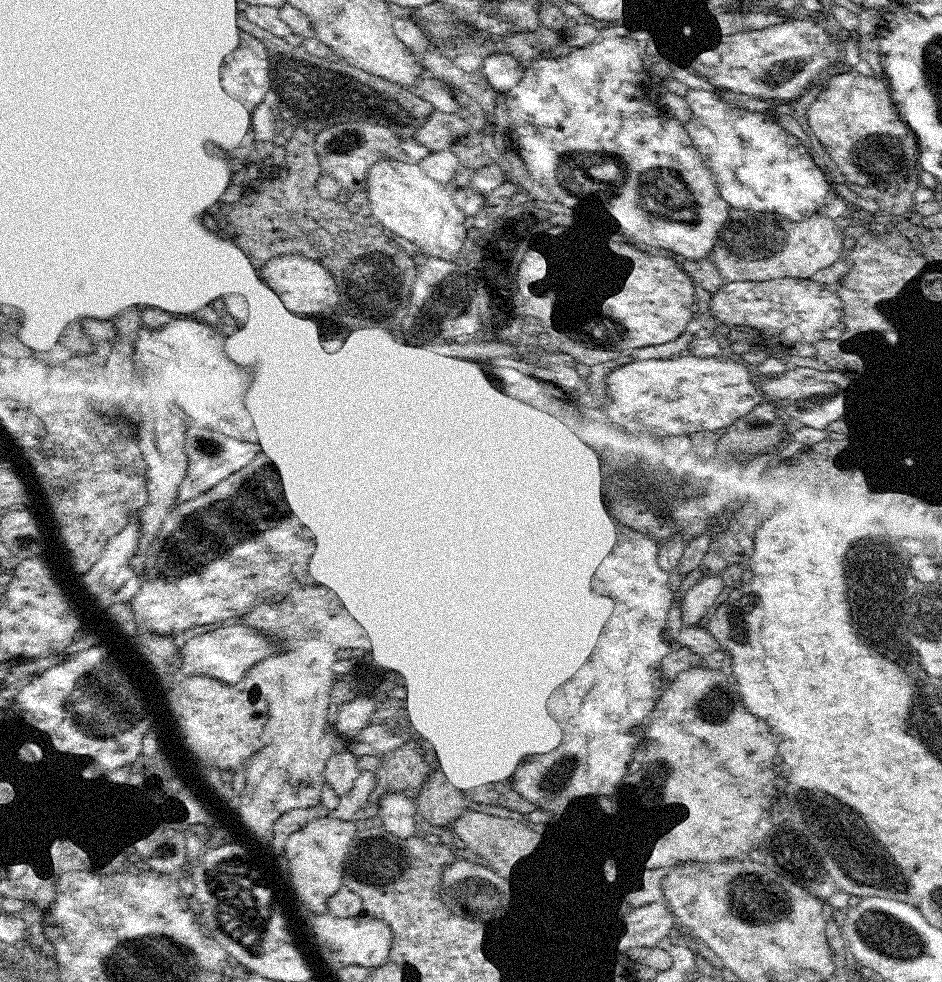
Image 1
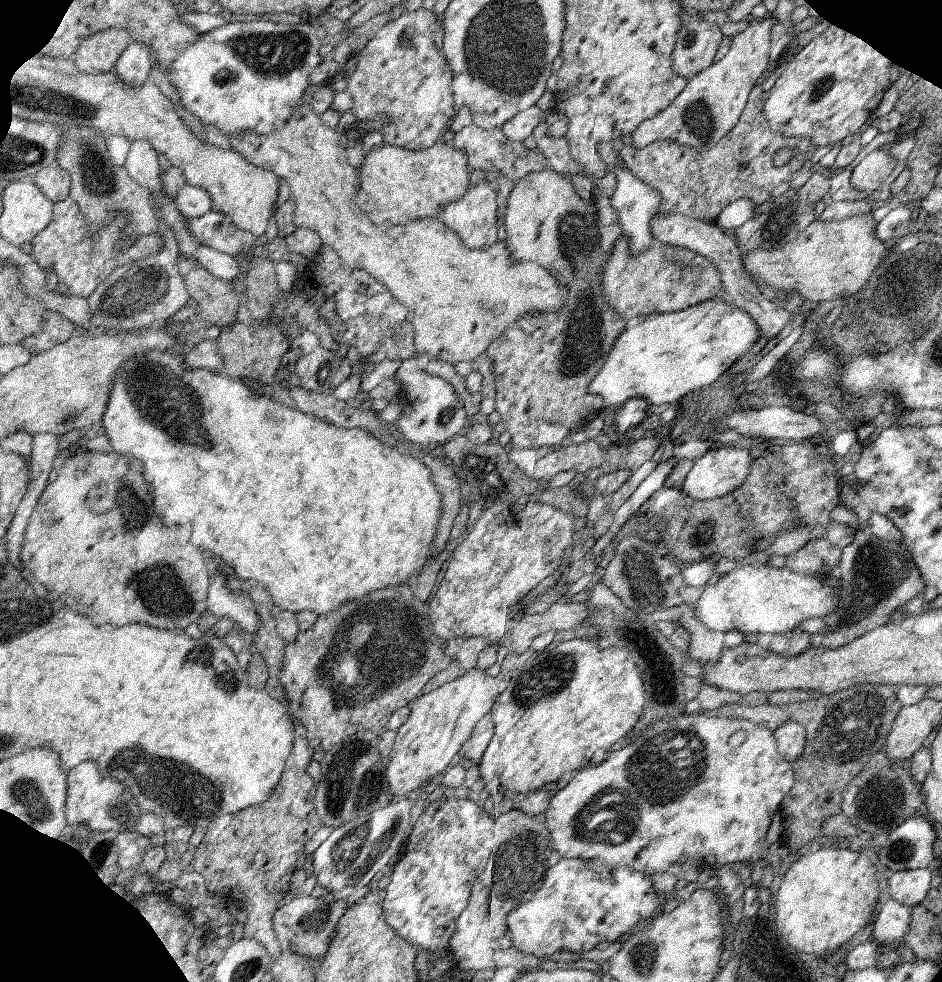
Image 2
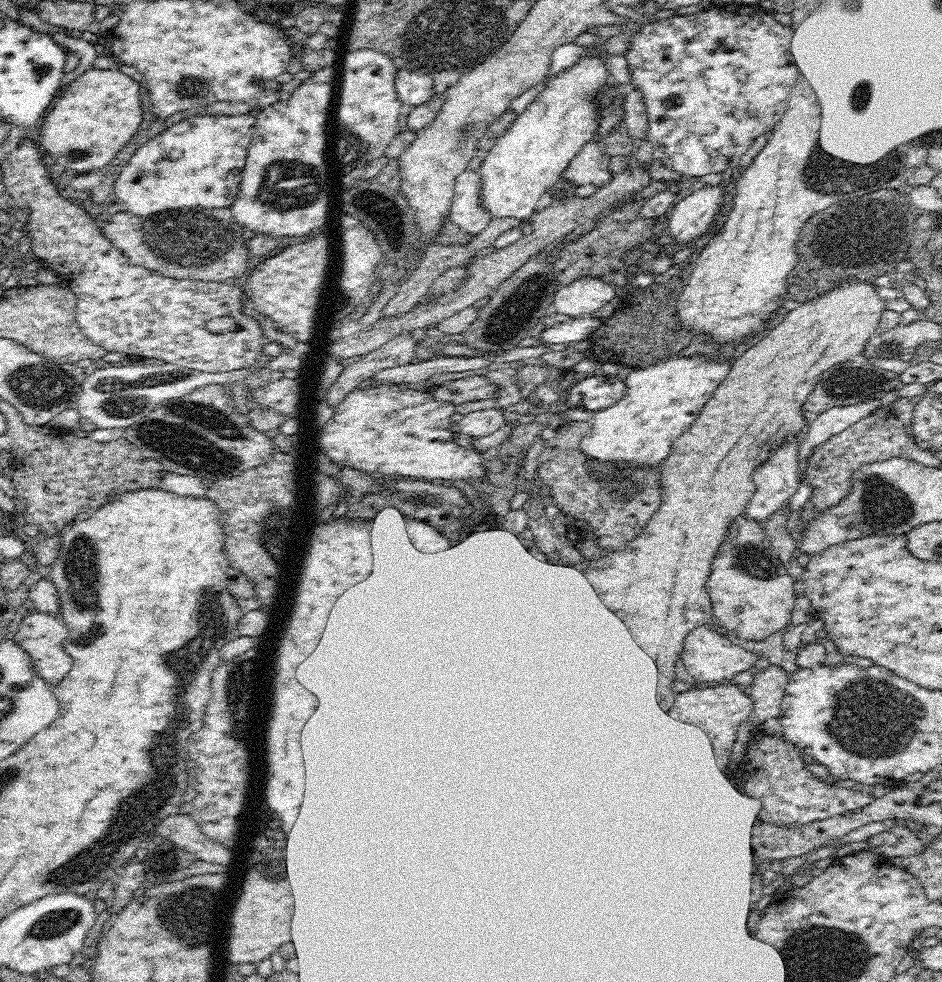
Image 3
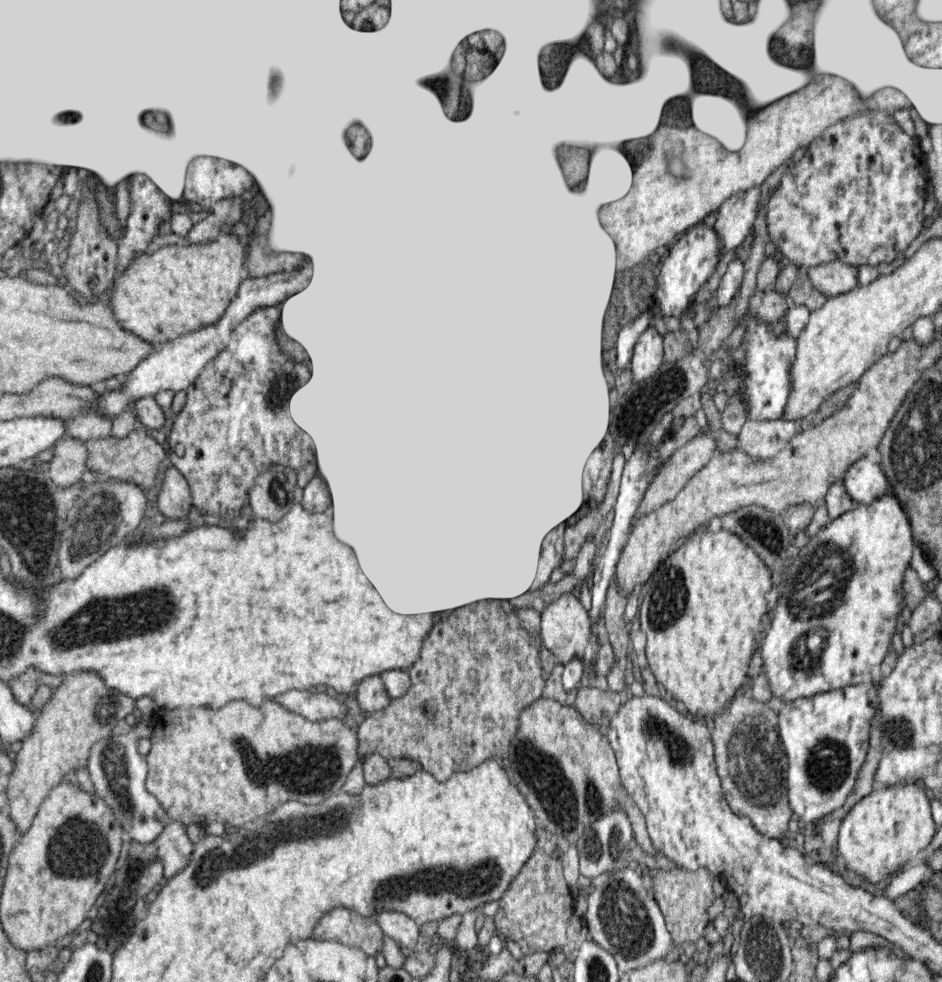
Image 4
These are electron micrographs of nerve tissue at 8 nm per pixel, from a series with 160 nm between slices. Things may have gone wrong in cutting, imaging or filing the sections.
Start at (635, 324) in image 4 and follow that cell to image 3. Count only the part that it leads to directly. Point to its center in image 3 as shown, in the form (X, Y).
(579, 328)

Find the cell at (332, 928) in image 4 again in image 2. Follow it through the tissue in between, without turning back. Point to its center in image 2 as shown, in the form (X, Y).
(104, 804)

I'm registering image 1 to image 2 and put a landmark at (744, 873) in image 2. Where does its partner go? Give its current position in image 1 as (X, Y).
(636, 45)

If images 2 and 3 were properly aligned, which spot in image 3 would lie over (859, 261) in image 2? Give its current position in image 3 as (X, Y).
(858, 288)

